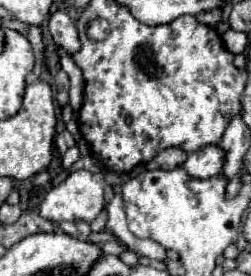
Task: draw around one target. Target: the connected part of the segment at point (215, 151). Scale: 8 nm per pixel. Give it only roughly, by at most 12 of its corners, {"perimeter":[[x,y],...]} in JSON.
{"perimeter":[[206,145],[188,155],[182,169],[192,179],[216,177],[222,149]]}

